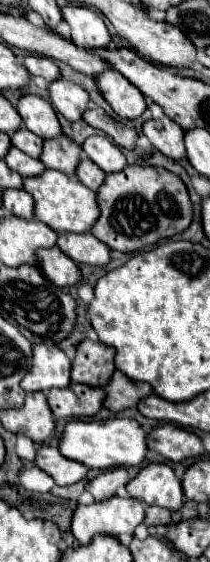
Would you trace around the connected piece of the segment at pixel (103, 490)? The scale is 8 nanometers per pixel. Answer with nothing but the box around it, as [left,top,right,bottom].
[86,467,130,501]

